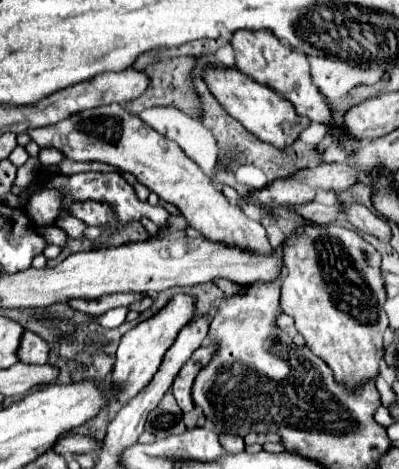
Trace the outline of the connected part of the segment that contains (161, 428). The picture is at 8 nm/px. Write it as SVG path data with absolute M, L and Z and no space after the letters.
M171 391L165 393L157 409L149 413L149 419L145 423L145 431L153 433L155 437L169 437L169 435L181 435L185 433L185 423L183 423L183 413L181 407L177 405L175 397Z

